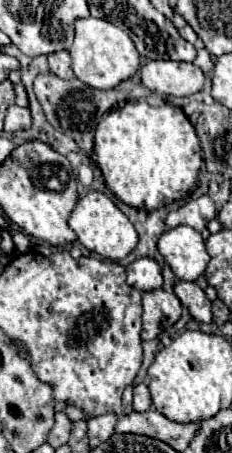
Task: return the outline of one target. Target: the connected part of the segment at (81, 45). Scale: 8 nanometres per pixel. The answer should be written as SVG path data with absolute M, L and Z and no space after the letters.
M94 17L76 19L74 27L76 27L76 33L74 33L74 43L70 47L70 57L72 57L74 75L82 83L94 89L114 89L138 71L140 55L132 39L120 27Z

